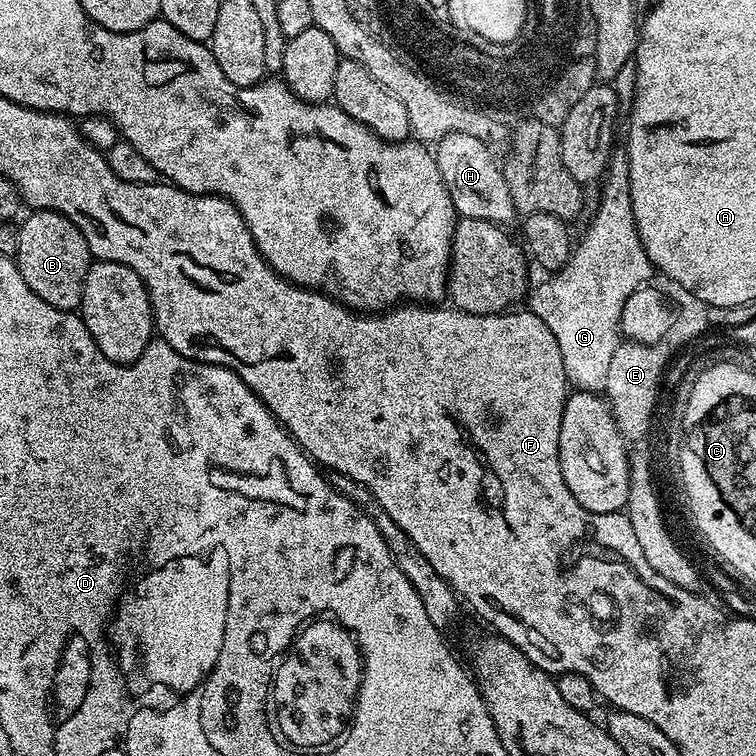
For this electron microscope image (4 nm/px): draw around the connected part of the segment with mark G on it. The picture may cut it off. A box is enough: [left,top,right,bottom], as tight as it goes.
[526,150,654,394]

